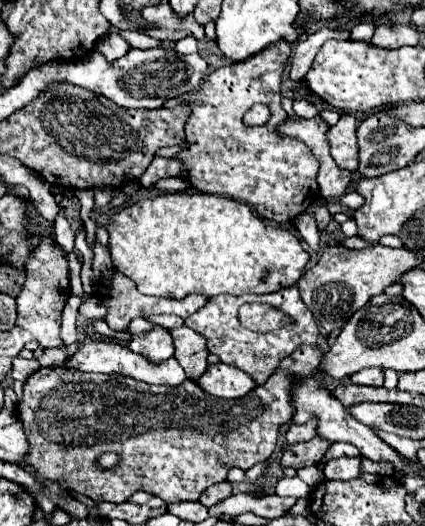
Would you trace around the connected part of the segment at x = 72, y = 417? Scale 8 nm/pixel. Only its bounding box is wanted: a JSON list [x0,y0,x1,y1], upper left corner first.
[18,346,322,504]

